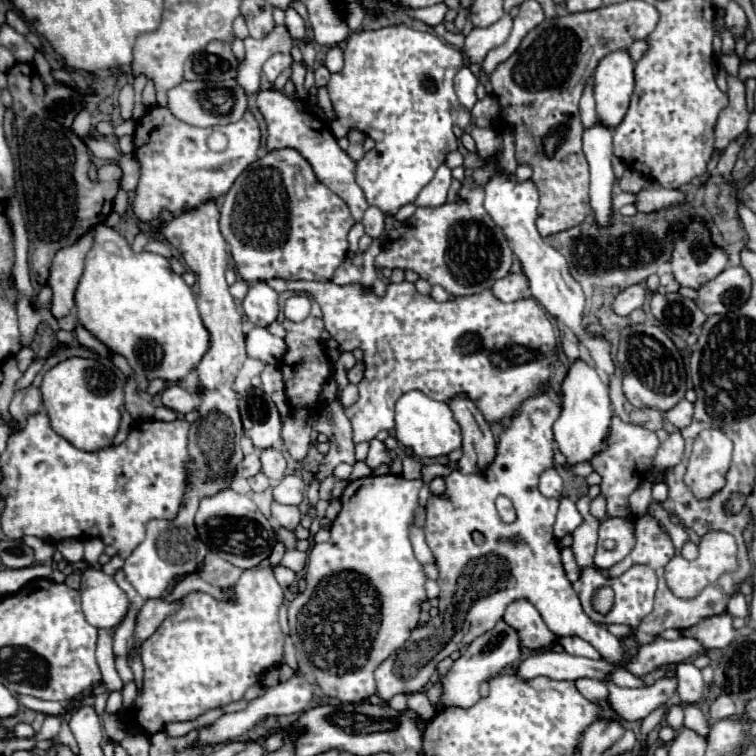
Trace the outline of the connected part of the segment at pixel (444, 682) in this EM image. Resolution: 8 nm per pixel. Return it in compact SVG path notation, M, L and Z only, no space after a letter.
M504 621L496 623L496 627L484 635L480 635L478 639L474 639L466 651L454 661L454 665L450 667L450 671L440 677L440 685L442 685L442 697L438 703L438 711L442 707L472 707L474 703L478 703L480 699L480 685L488 679L492 679L494 675L498 675L504 667L510 667L516 663L516 659L520 657L520 641L518 635L512 627L508 627Z

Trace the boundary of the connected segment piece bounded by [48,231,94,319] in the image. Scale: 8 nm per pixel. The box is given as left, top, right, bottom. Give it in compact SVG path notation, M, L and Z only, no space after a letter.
M88 231L74 245L56 251L48 277L48 285L52 289L50 313L54 319L62 319L74 311L74 291L82 277L84 257L92 249L92 243L94 231Z

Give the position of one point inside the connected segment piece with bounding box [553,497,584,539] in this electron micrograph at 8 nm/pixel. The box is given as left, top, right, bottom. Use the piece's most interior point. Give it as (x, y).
(568, 518)

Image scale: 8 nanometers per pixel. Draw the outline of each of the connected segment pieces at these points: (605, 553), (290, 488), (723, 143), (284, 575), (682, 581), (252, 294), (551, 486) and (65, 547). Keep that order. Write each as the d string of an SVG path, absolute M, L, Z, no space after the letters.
M608 517L598 527L598 549L594 555L594 565L604 571L610 569L632 551L634 543L634 519Z
M286 475L276 487L274 487L274 499L284 505L300 505L304 499L306 485L298 475Z
M728 77L728 107L720 111L716 121L716 149L724 151L730 141L734 141L740 133L748 127L748 109L746 109L746 95L744 83L738 77Z
M276 565L276 567L272 567L272 573L274 573L276 581L278 581L282 587L290 587L290 585L296 581L294 571L288 569L288 567L284 567L284 565Z
M708 531L708 535L700 537L700 547L698 547L698 557L694 561L688 561L684 557L672 557L670 563L666 565L666 583L672 589L674 595L684 597L684 599L692 599L696 597L706 585L714 583L720 575L724 573L732 573L738 569L738 545L734 535L726 533L726 531Z
M256 281L248 287L242 309L252 325L266 327L278 317L278 293L266 281Z
M548 469L540 475L540 493L544 497L552 497L552 499L560 499L562 495L562 479L556 473L556 469Z
M64 539L60 543L56 543L56 549L64 555L66 561L70 563L78 563L84 557L84 545L78 539Z

